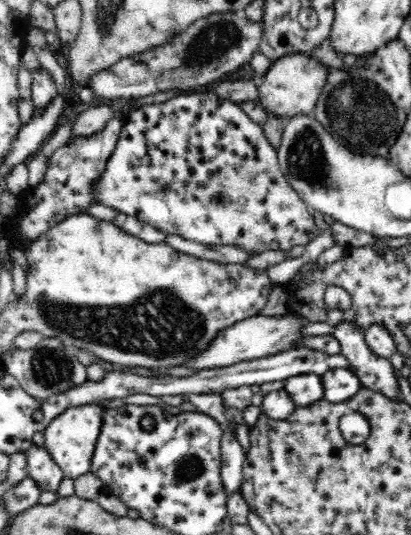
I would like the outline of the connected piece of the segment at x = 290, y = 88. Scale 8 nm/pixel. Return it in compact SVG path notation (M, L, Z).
M293 54L276 60L260 78L257 88L259 105L275 118L293 118L297 114L313 115L316 103L329 74L327 66L315 56Z

